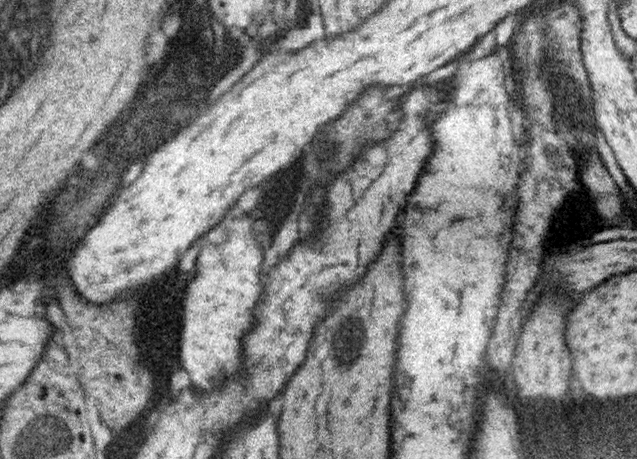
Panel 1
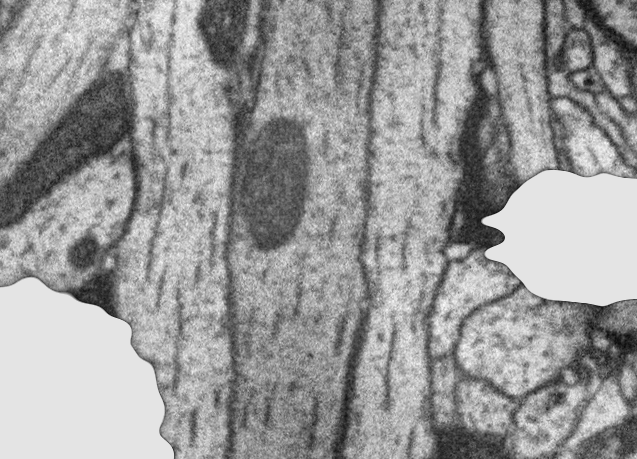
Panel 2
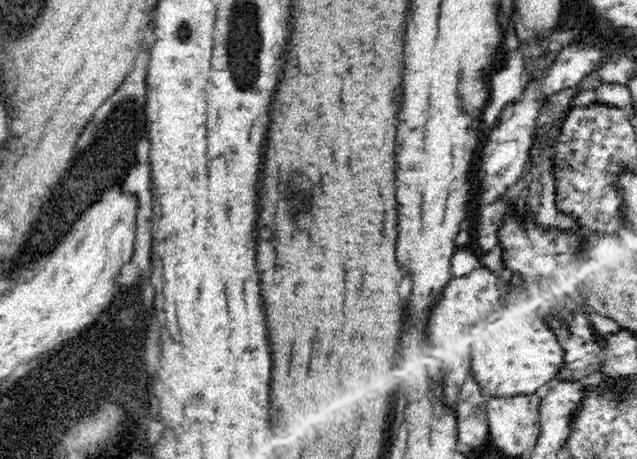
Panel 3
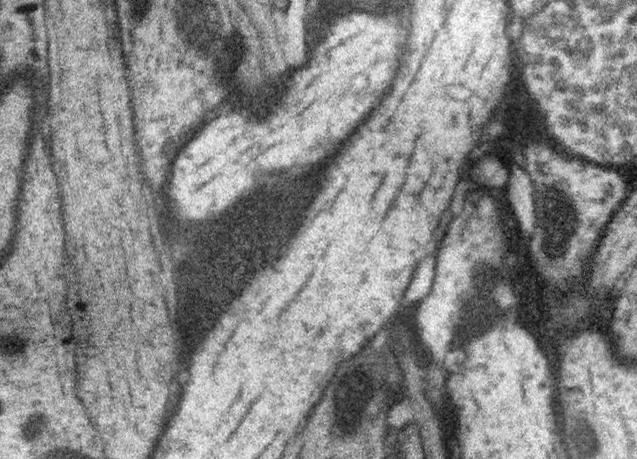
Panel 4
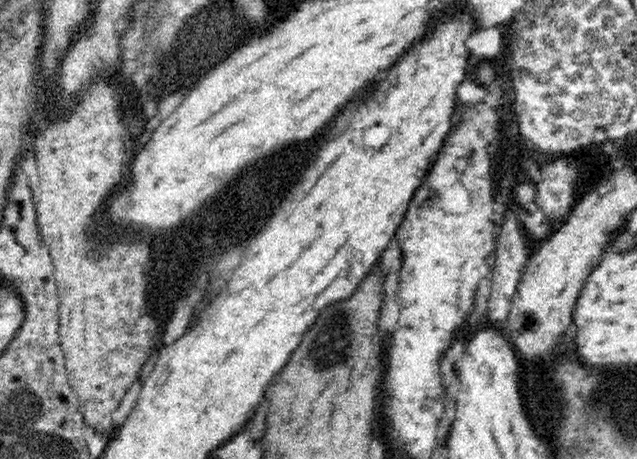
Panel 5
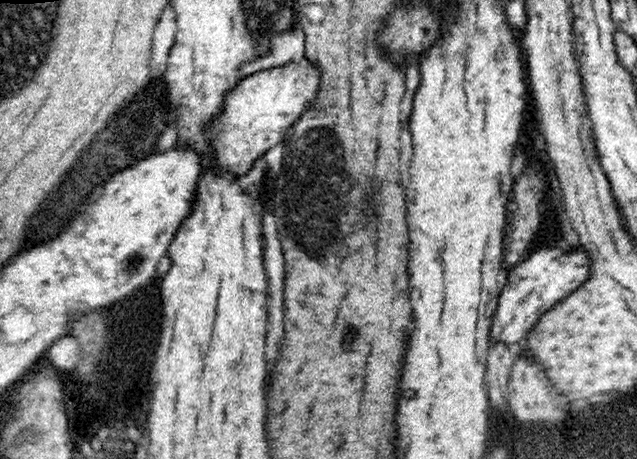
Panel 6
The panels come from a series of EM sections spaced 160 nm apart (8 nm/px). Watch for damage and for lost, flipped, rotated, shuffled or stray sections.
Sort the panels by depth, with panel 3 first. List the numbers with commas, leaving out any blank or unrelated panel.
3, 2, 6, 1, 5, 4

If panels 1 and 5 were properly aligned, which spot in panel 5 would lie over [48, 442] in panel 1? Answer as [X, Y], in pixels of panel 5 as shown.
[27, 419]

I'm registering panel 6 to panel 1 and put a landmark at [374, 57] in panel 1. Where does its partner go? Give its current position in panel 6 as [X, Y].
[371, 55]

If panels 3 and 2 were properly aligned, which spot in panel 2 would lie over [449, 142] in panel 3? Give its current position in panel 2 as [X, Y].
[419, 127]

